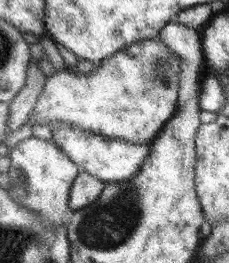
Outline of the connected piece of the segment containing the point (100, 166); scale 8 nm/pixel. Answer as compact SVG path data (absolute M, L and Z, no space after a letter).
M59 122L52 127L54 141L81 170L107 183L126 182L133 177L149 155L149 144L125 142L124 139L108 138L103 134L94 134L72 126L67 122Z

